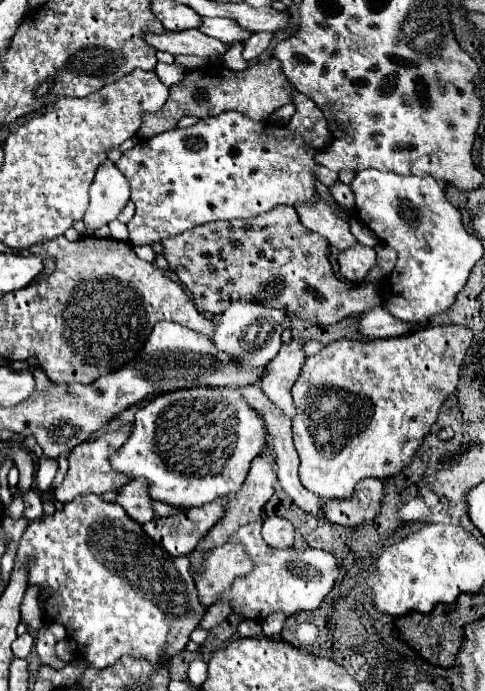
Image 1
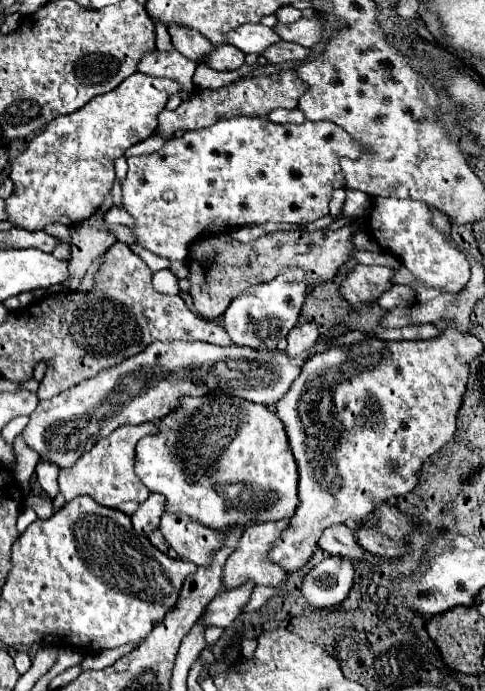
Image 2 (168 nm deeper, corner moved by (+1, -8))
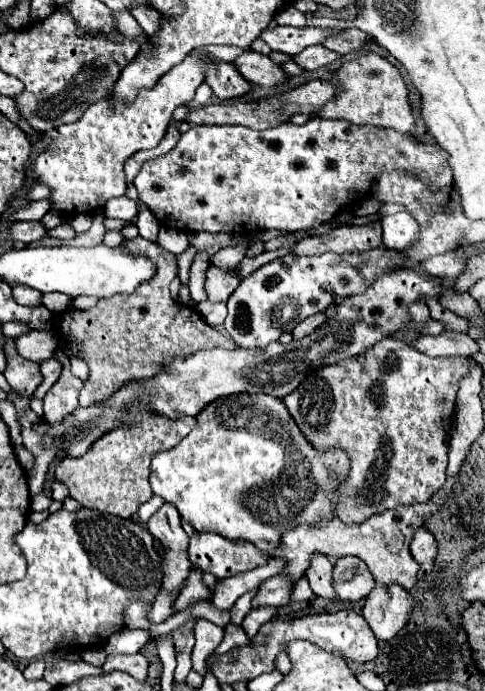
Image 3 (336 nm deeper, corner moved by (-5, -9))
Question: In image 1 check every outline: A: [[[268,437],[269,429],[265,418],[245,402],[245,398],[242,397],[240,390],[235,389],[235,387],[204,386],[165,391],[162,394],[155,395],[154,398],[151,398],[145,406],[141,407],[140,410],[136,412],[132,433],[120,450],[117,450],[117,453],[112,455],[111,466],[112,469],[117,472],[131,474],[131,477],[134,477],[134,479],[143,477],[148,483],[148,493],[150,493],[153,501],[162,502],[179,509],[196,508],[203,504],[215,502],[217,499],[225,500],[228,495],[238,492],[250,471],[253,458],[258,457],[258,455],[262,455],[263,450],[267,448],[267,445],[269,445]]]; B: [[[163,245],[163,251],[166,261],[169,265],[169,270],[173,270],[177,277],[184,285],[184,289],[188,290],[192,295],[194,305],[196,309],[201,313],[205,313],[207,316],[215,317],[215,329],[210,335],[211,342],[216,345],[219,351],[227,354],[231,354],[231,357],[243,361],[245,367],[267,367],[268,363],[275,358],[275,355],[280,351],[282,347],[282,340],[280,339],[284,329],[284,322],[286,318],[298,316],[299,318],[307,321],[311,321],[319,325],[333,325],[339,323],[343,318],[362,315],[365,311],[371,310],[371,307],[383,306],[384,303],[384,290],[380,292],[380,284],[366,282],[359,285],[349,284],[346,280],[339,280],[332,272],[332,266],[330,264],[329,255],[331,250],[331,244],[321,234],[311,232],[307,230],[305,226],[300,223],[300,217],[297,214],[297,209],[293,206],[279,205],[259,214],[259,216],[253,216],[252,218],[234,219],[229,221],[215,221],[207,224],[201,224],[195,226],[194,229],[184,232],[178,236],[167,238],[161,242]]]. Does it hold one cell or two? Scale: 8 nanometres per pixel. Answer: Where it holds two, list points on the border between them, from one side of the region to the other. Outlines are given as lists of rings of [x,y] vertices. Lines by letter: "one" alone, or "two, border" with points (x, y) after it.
A: one
B: two, border (289, 315), (281, 307), (270, 306), (257, 300), (238, 299), (221, 313), (214, 316)

